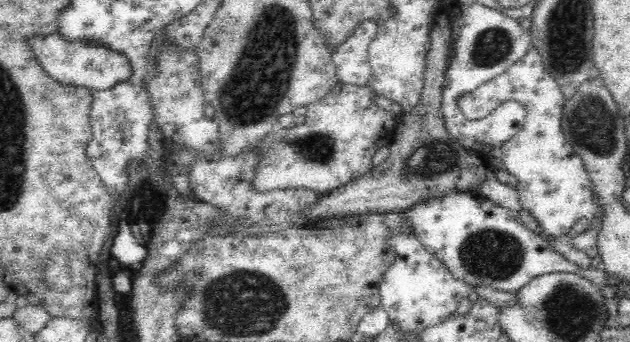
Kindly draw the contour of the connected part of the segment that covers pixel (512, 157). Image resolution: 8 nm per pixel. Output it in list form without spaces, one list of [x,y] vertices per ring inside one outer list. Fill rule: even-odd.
[[[532,46],[523,57],[520,57],[518,62],[504,70],[503,74],[484,82],[474,91],[460,96],[458,108],[460,108],[468,122],[475,122],[482,117],[488,116],[494,112],[494,109],[504,104],[504,102],[508,102],[508,100],[520,102],[525,106],[524,126],[520,132],[517,132],[502,147],[490,152],[488,161],[491,169],[490,174],[495,177],[499,170],[506,170],[506,172],[517,178],[517,194],[520,207],[525,212],[528,212],[529,216],[535,218],[538,225],[543,229],[542,234],[546,240],[556,240],[561,236],[566,236],[566,234],[570,234],[570,229],[575,222],[578,222],[581,218],[592,217],[594,224],[592,224],[590,230],[568,238],[568,243],[577,250],[584,252],[590,259],[595,258],[599,254],[597,238],[601,230],[601,222],[604,222],[604,207],[599,202],[596,202],[596,193],[594,193],[592,182],[589,180],[587,172],[585,172],[583,160],[575,153],[573,146],[563,133],[561,116],[563,114],[564,98],[562,98],[562,92],[560,92],[558,84],[544,71],[542,57],[538,55],[538,51]]]

